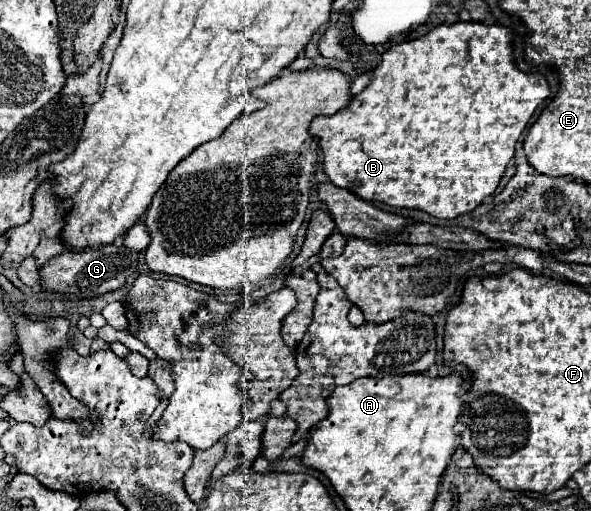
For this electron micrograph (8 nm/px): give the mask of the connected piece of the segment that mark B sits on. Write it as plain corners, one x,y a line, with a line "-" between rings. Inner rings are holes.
458,21
454,25
440,25
426,33
424,37
418,37
414,41
404,41
398,45
392,45
384,57
382,63
374,69
370,85
352,99
348,107
334,115
318,115
310,131
320,139
320,149
324,153
324,173
330,177
330,181
338,187
344,187
352,193
356,193
364,201
380,201
392,207
408,207
408,209
422,209
434,217
440,219
452,219
460,213
468,213
476,209
488,195
492,195
506,171
508,161
514,157
514,145
524,131
526,123
534,115
534,109
548,97
550,87
544,75
540,73
524,73
514,63
514,51
512,51
512,29
504,25
484,25
480,21

